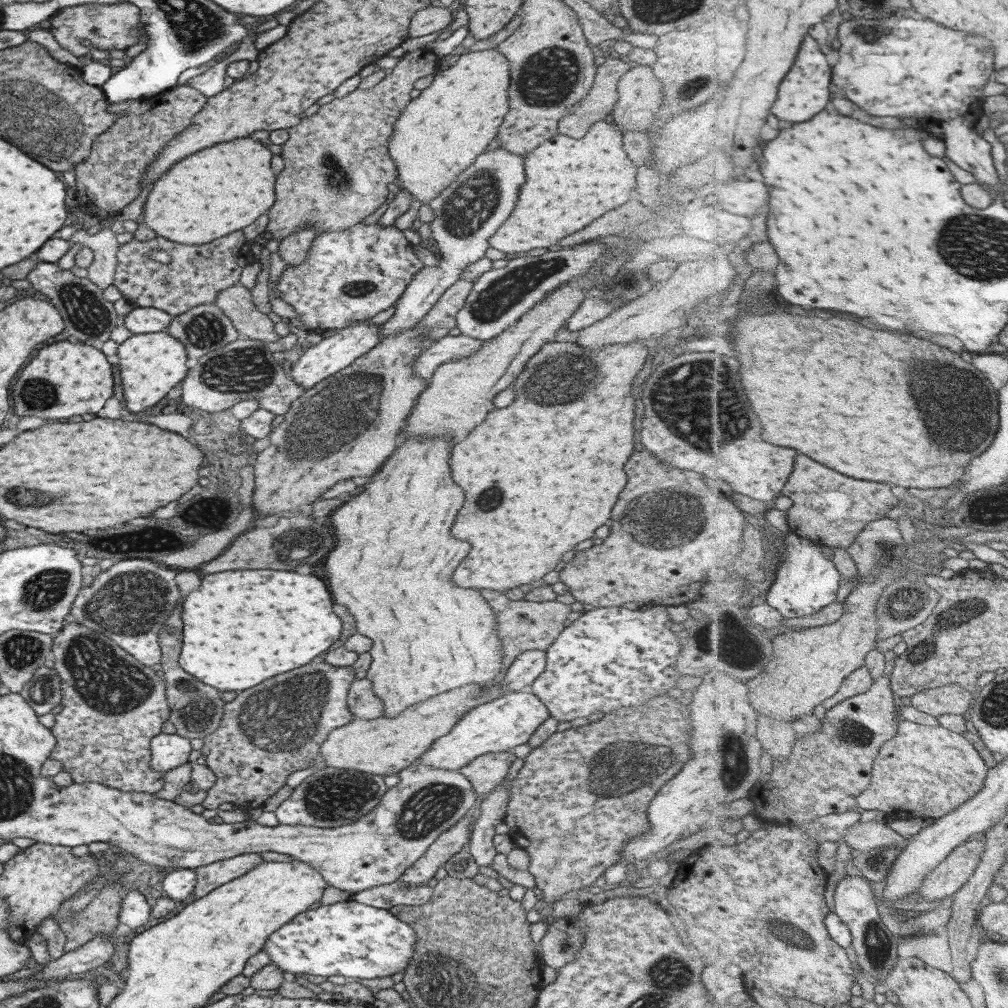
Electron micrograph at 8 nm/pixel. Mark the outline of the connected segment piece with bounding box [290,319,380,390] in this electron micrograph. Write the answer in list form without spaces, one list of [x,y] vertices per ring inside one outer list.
[[[370,319],[358,320],[347,323],[343,328],[335,330],[333,336],[323,338],[317,344],[309,345],[300,352],[297,361],[291,366],[291,376],[298,387],[303,390],[310,389],[314,384],[325,380],[337,372],[349,366],[356,358],[370,351],[379,343],[380,328],[374,325]]]

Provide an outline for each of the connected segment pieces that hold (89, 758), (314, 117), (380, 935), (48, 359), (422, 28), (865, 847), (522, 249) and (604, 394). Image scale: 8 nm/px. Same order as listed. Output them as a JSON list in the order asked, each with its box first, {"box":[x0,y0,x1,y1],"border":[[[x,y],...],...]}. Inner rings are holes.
[{"box":[49,622,169,793],"border":[[[76,622],[67,623],[56,632],[50,649],[52,668],[59,677],[61,710],[55,714],[55,724],[50,729],[55,746],[49,759],[57,760],[61,771],[67,772],[75,784],[95,782],[123,792],[156,793],[164,780],[163,774],[149,768],[150,742],[160,734],[161,725],[168,720],[169,714],[162,678],[129,656],[110,638]]]},{"box":[265,48,438,240],"border":[[[427,48],[416,49],[413,52],[404,54],[396,65],[392,68],[389,74],[386,74],[384,78],[377,84],[374,84],[371,88],[366,88],[365,90],[354,89],[349,92],[345,97],[341,99],[333,99],[326,104],[321,105],[317,111],[309,117],[303,117],[300,119],[295,126],[291,126],[286,131],[288,132],[287,140],[281,144],[281,160],[285,168],[281,170],[281,174],[275,178],[275,204],[269,208],[269,224],[265,228],[267,234],[269,234],[270,240],[278,240],[289,236],[289,234],[295,234],[295,232],[301,232],[303,228],[313,228],[315,234],[325,234],[325,232],[341,232],[341,230],[346,230],[351,228],[355,224],[363,221],[365,217],[369,216],[371,213],[385,202],[387,196],[387,184],[393,183],[395,176],[398,172],[396,171],[395,163],[391,160],[388,153],[387,143],[391,133],[393,132],[394,122],[397,120],[399,113],[407,106],[410,101],[414,91],[412,89],[412,84],[418,78],[422,76],[427,76],[428,74],[433,74],[437,70],[438,58],[432,54]]]},{"box":[261,898,415,981],"border":[[[350,898],[345,902],[319,905],[315,909],[295,915],[289,922],[267,936],[261,949],[264,949],[269,957],[269,963],[279,967],[282,972],[294,975],[344,976],[348,981],[352,981],[391,976],[404,970],[413,958],[412,948],[415,943],[414,929],[409,924],[393,916],[387,909],[375,908]]]},{"box":[13,342,113,420],"border":[[[55,342],[37,352],[37,356],[21,370],[13,384],[13,412],[17,416],[37,416],[47,420],[61,420],[81,414],[95,414],[111,396],[113,378],[105,356],[83,343]]]},{"box":[408,4,453,38],"border":[[[430,4],[415,11],[410,20],[408,36],[415,38],[436,30],[445,30],[452,22],[452,19],[453,13],[447,11],[445,7],[436,7]]]},{"box":[838,822,909,852],"border":[[[857,822],[847,828],[845,836],[838,842],[845,841],[858,852],[881,852],[886,847],[905,847],[909,840],[889,828],[885,822]]]},{"box":[487,122,635,256],"border":[[[594,122],[579,140],[552,136],[523,157],[525,184],[519,190],[519,200],[511,216],[487,240],[488,246],[505,254],[520,256],[546,250],[607,210],[625,204],[635,188],[635,166],[621,148],[621,132],[607,122]]]},{"box":[451,341,649,593],"border":[[[638,341],[631,343],[608,344],[601,348],[587,350],[575,343],[551,342],[542,344],[542,347],[531,356],[525,363],[523,370],[515,375],[512,382],[515,392],[515,400],[507,408],[499,408],[489,412],[481,424],[477,424],[461,442],[457,442],[451,450],[451,480],[465,492],[465,502],[463,508],[457,512],[457,518],[451,528],[451,536],[465,540],[471,544],[471,552],[467,558],[461,560],[461,564],[453,572],[453,582],[459,584],[461,588],[483,588],[483,590],[499,591],[503,593],[509,588],[517,588],[521,584],[535,582],[544,574],[555,568],[563,552],[569,552],[575,544],[593,538],[595,528],[599,528],[607,518],[609,512],[617,500],[617,494],[625,486],[625,474],[623,474],[623,462],[629,458],[633,450],[633,396],[631,396],[631,386],[633,378],[643,366],[643,360],[649,349]],[[595,420],[605,420],[605,430],[595,428]]]}]

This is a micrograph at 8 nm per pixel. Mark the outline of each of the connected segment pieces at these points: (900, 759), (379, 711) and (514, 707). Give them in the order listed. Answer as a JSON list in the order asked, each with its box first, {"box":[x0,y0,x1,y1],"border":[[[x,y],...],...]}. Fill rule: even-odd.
[{"box":[857,720,990,820],"border":[[[909,720],[899,723],[899,733],[884,744],[879,752],[879,757],[873,764],[872,781],[869,788],[857,796],[859,811],[877,809],[888,817],[887,808],[901,808],[905,812],[921,812],[919,817],[923,819],[936,820],[945,814],[953,813],[956,808],[961,807],[969,799],[973,799],[982,790],[990,771],[987,760],[983,760],[983,752],[977,752],[975,746],[962,733],[951,731],[942,724],[921,726],[921,724],[915,724]]]},{"box":[346,677,383,720],"border":[[[365,677],[354,680],[349,686],[346,706],[353,719],[357,720],[373,720],[383,715],[383,706],[379,698],[372,693],[371,684]]]},{"box":[415,692,549,770],"border":[[[523,692],[505,693],[501,697],[491,700],[483,705],[465,713],[460,720],[447,732],[445,736],[436,738],[430,745],[429,750],[419,756],[415,764],[428,766],[429,768],[443,768],[445,770],[458,770],[462,766],[471,763],[477,756],[487,753],[499,753],[510,751],[527,742],[531,733],[535,731],[547,718],[549,718],[547,708],[533,695]]]}]

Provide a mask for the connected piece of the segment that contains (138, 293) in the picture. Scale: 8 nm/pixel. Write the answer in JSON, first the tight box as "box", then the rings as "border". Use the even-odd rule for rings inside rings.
{"box":[112,230,255,316],"border":[[[241,230],[202,245],[177,244],[161,237],[145,242],[132,238],[117,249],[112,284],[122,298],[135,307],[156,308],[175,316],[195,306],[212,303],[224,288],[239,284],[243,268],[255,262],[249,248],[249,242]],[[156,250],[165,251],[171,262],[159,264],[151,260],[151,253]]]}

